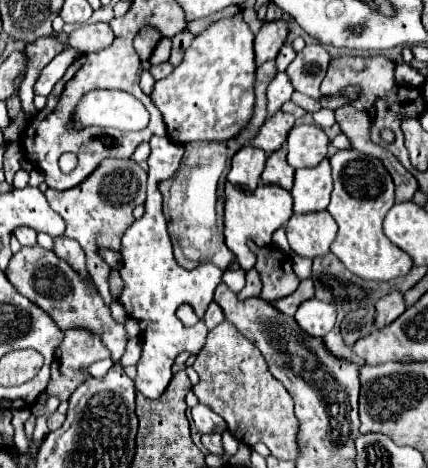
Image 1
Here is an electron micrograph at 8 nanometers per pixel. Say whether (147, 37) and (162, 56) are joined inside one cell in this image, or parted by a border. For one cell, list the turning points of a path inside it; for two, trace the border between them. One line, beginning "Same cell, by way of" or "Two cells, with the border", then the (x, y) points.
Two cells, with the border (149, 61), (151, 59), (151, 56), (153, 55), (153, 52), (155, 51), (155, 48), (157, 47), (157, 44), (159, 44), (159, 42), (164, 38)

